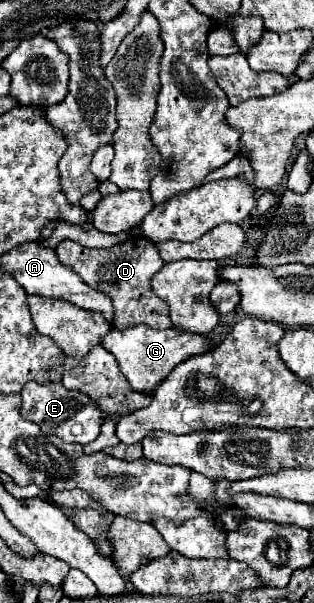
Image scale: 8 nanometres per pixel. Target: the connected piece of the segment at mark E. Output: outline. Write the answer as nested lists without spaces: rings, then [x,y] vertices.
[[[28,381],[20,395],[22,395],[22,407],[20,407],[22,417],[38,423],[44,433],[58,435],[66,443],[80,443],[80,445],[86,445],[100,435],[100,427],[104,423],[104,411],[100,411],[92,401],[92,397],[88,397],[86,393],[66,389],[62,381],[48,381],[48,383]]]

